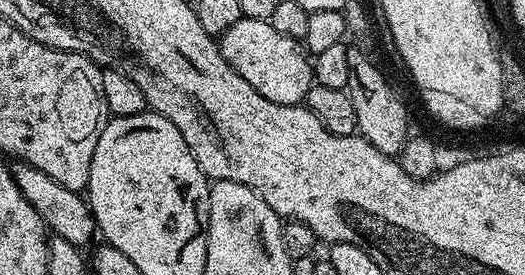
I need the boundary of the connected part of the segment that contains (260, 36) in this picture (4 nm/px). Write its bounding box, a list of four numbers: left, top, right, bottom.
[220,20,315,105]

